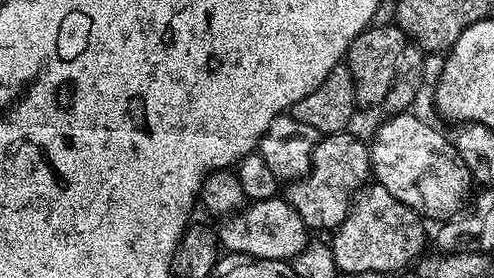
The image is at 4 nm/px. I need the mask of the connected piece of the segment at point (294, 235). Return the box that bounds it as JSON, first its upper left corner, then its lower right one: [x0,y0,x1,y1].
[216,195,310,261]

